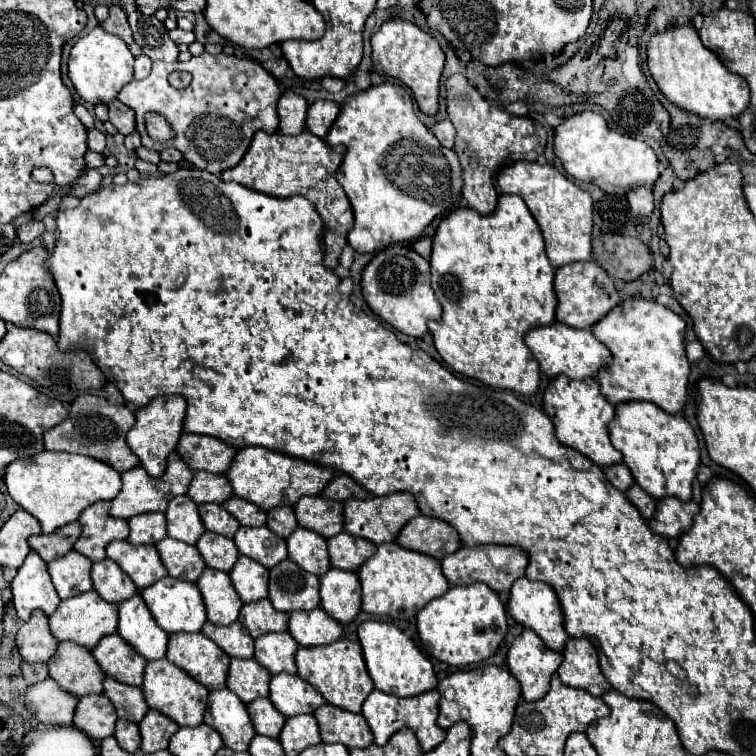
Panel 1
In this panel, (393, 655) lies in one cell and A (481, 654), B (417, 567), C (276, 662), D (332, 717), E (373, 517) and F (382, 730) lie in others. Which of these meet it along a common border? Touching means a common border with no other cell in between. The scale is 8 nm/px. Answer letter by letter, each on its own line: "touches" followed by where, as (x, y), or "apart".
A: touches (426, 654)
B: touches (385, 618)
C: apart
D: apart
E: apart
F: touches (402, 697)

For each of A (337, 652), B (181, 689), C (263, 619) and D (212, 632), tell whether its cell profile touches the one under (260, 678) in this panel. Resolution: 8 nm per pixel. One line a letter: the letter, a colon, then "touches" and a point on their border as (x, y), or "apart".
A: apart
B: apart
C: apart
D: touches (242, 658)

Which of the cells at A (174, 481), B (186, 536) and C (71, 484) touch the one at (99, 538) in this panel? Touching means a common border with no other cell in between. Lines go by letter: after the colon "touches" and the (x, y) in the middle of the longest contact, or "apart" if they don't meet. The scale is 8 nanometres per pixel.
A: touches (114, 516)
B: apart
C: touches (92, 504)

